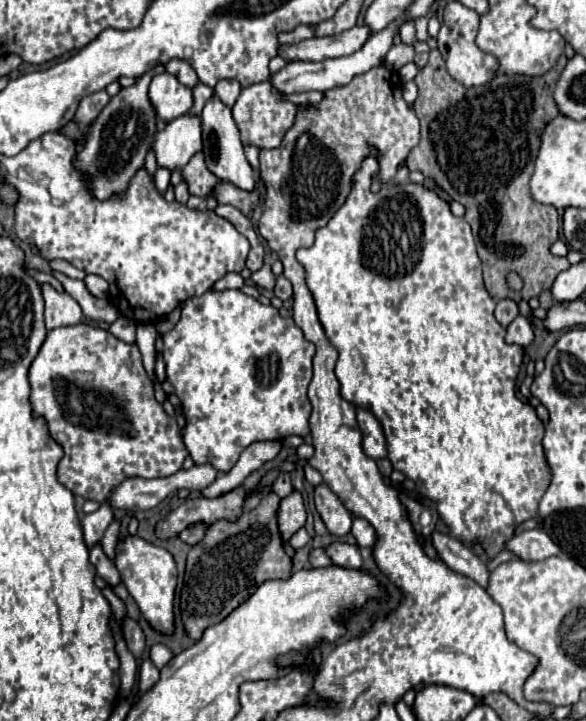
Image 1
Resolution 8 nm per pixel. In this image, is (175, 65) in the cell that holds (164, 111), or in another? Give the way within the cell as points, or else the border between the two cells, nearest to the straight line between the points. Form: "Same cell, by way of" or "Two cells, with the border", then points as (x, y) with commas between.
Two cells, with the border (166, 72), (173, 75), (173, 77), (175, 77), (175, 79), (177, 79), (177, 81), (181, 83), (181, 85), (189, 87), (189, 89), (192, 90)

